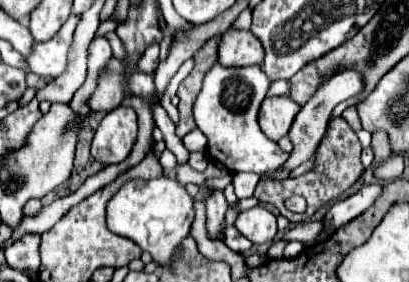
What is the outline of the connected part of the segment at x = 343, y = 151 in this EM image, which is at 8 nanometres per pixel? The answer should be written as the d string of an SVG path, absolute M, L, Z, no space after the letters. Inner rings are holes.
M336 117L332 121L328 121L326 133L316 149L314 155L314 169L304 173L302 177L296 179L284 179L284 181L276 181L276 183L258 183L254 197L264 201L264 203L272 203L278 207L278 211L288 217L292 223L302 223L306 219L310 219L320 207L324 207L326 203L330 203L332 199L336 199L338 195L342 195L348 187L354 185L354 181L358 179L360 171L362 171L362 163L360 163L360 141L356 137L356 133L350 129L350 125L346 123L344 117ZM292 195L302 195L308 201L308 209L304 213L292 213L286 209L284 201Z

